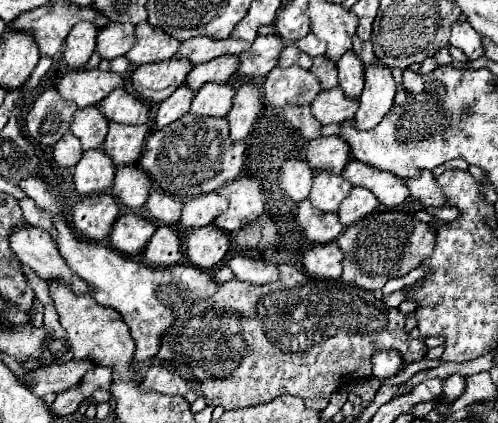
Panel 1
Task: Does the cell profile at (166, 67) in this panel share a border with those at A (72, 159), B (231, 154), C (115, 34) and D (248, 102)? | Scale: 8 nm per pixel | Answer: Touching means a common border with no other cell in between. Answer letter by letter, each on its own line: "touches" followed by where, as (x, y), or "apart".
A: apart
B: apart
C: apart
D: apart

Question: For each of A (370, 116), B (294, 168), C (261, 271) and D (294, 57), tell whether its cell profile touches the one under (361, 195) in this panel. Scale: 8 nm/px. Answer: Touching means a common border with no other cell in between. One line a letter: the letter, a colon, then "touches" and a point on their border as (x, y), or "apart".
A: apart
B: apart
C: apart
D: apart

